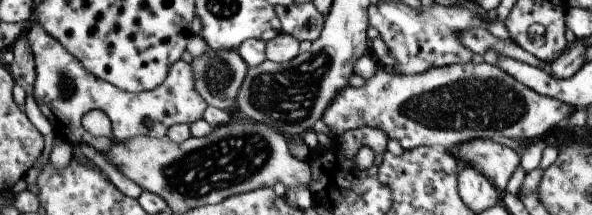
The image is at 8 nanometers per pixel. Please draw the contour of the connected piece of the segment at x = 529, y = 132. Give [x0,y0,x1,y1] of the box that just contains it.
[322,62,575,153]

